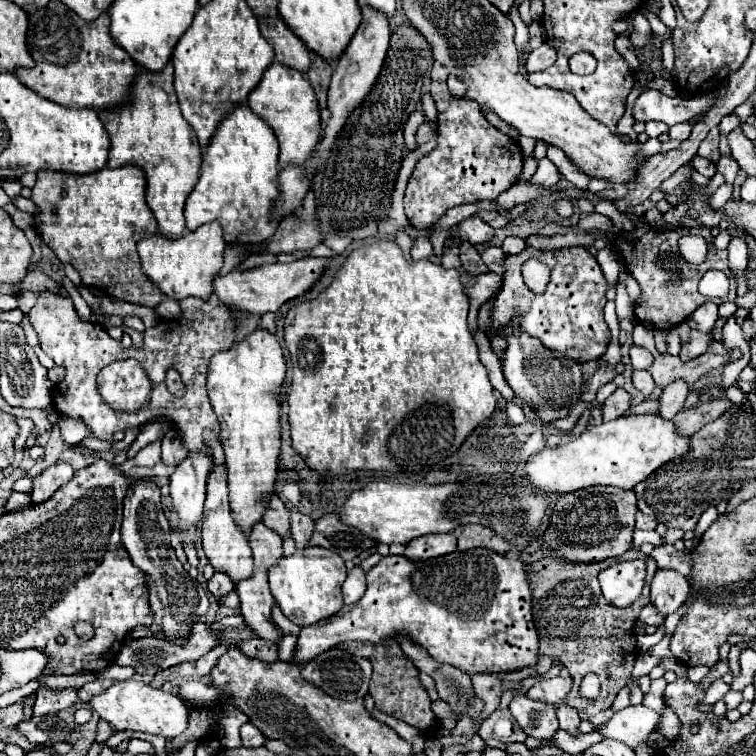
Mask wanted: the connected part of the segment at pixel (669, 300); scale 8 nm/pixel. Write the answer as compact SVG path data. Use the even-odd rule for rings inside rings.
M636 227L630 233L622 233L616 239L616 245L620 247L620 255L624 255L624 263L630 269L630 273L634 275L634 279L638 281L642 293L640 299L634 307L634 313L638 317L638 321L646 327L646 329L672 329L678 323L684 323L704 301L706 297L698 293L698 281L702 279L702 275L708 269L720 269L730 277L730 291L728 291L728 301L734 301L736 297L736 279L728 267L728 257L726 251L716 251L712 245L711 230L703 228L678 227L676 231L654 231L654 229L642 229ZM686 234L702 235L708 241L708 259L702 265L690 265L688 261L684 261L684 257L678 251L678 239Z

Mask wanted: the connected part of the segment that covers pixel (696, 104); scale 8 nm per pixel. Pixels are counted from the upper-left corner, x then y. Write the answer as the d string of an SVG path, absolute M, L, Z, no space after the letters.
M642 91L642 95L634 101L632 105L632 117L636 121L648 123L648 121L662 121L666 125L676 125L676 123L684 123L692 117L696 117L698 113L704 113L710 109L710 105L714 105L716 95L712 93L702 93L696 95L692 99L684 99L684 97L666 97L660 91Z

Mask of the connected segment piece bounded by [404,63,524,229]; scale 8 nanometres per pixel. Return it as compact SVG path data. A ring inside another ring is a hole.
M434 63L430 77L430 95L438 107L438 143L428 155L424 155L416 163L404 195L404 209L408 221L416 229L432 229L434 223L450 207L496 199L502 191L510 189L518 181L524 167L524 155L520 145L512 137L490 125L480 113L480 105L476 101L454 99L448 93L446 67Z

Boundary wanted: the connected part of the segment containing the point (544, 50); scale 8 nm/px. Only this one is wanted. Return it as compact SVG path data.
M544 43L544 45L540 45L538 49L534 49L534 51L530 53L528 63L526 63L526 69L528 69L528 73L544 71L544 69L548 69L550 65L554 65L554 61L556 61L556 51L554 51L554 47L548 45L548 43Z

